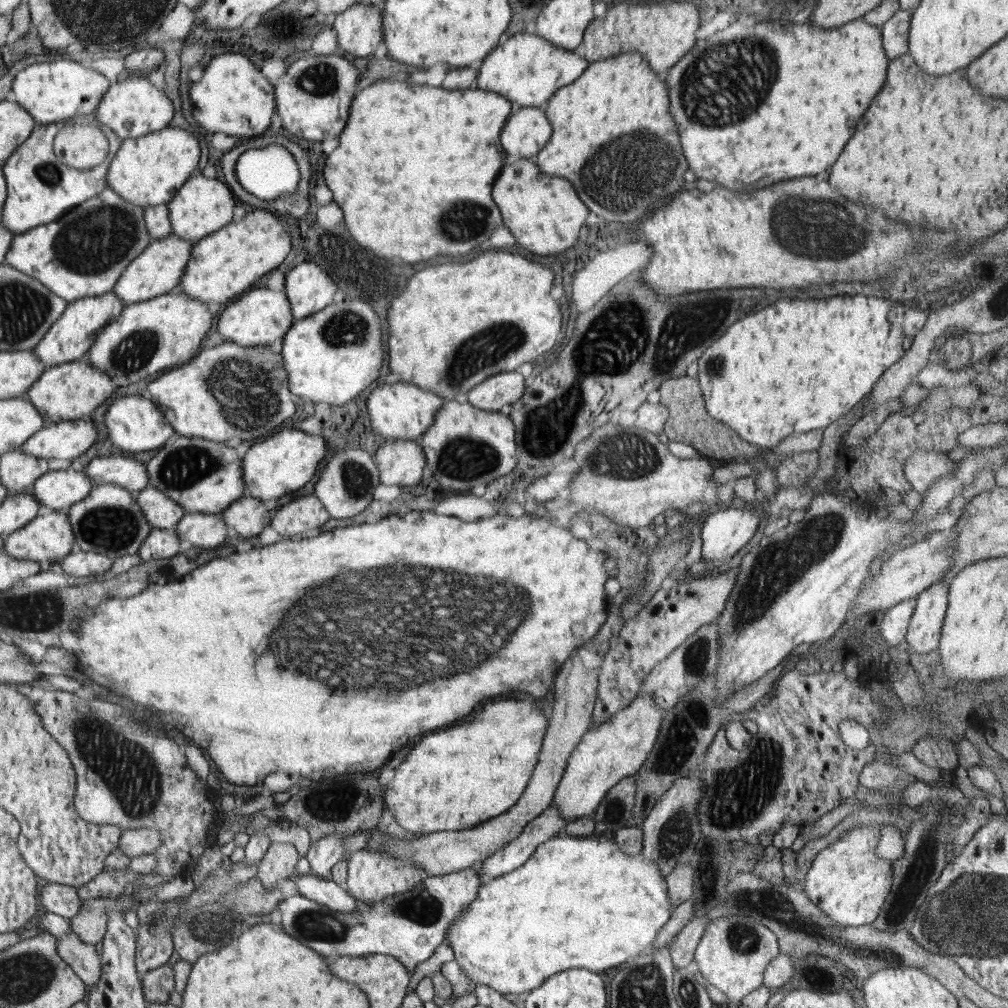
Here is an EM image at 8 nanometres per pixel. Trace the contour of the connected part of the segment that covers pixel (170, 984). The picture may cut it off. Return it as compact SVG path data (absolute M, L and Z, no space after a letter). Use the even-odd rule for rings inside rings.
M172 962L148 971L141 977L141 981L148 1003L168 1003L170 995L175 991Z

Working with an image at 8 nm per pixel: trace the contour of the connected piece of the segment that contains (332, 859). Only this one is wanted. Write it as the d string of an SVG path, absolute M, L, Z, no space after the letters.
M334 833L311 843L306 855L310 873L323 879L330 879L331 868L347 858L344 845L344 838L347 836L342 833Z

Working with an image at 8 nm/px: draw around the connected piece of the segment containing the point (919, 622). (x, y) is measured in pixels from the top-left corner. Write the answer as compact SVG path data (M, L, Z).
M944 581L934 583L929 586L926 590L923 590L917 599L917 605L914 609L914 614L910 619L908 625L908 634L906 635L905 641L909 644L909 652L914 650L918 653L927 653L931 650L939 648L939 640L942 632L942 625L944 624L944 617L946 616L948 606L948 591L950 585Z

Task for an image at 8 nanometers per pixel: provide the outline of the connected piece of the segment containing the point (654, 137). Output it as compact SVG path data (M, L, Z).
M638 52L620 53L606 60L589 63L580 78L559 88L544 105L553 131L546 146L535 156L540 172L570 180L589 210L599 218L626 227L640 222L672 194L680 192L684 184L682 176L689 169L680 148L676 124L668 112L668 86L660 82L648 66L649 61Z

